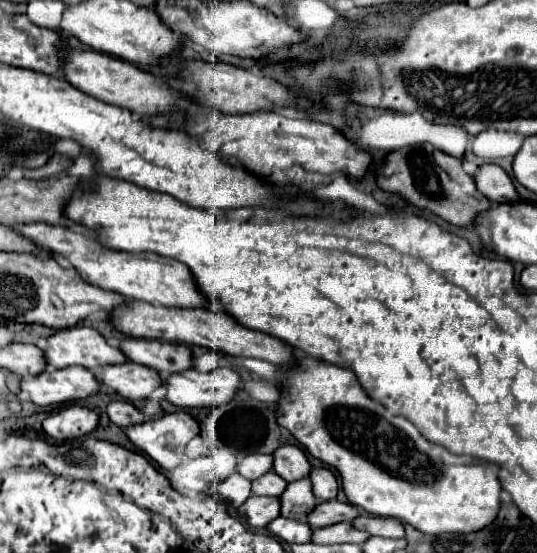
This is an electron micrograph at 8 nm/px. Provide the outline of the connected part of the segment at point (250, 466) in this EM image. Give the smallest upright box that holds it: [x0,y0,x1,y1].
[238,454,272,480]

